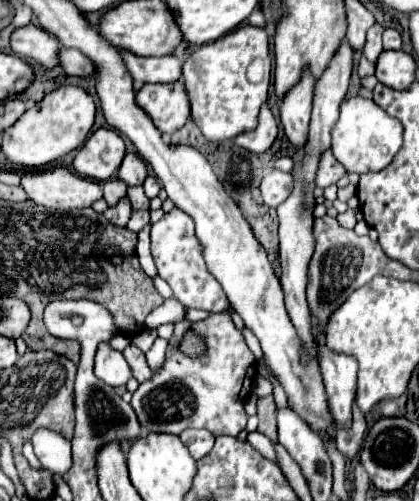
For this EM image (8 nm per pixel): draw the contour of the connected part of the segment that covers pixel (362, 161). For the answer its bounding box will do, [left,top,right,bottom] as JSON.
[331,96,401,174]

